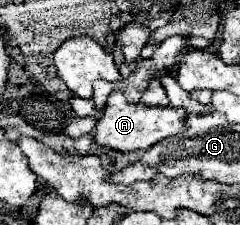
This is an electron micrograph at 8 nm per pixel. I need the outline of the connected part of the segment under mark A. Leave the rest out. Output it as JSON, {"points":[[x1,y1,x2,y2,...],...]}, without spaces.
{"points":[[113,90,107,98,107,104,97,120,97,126,93,130,95,144,111,150,137,150,137,148,151,148,163,138,175,136,177,132,183,132,185,128,185,116,187,112,183,108,161,108,161,106,145,106,145,104,129,104,119,90]]}

